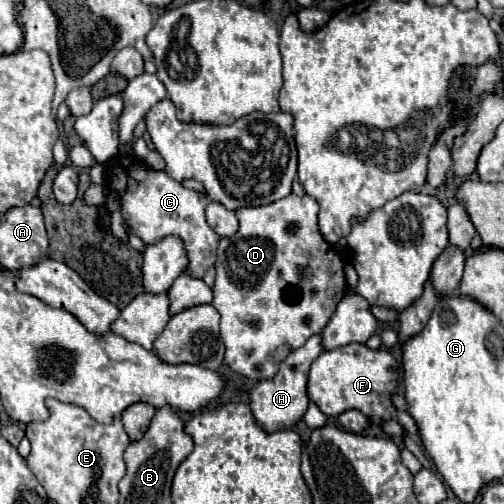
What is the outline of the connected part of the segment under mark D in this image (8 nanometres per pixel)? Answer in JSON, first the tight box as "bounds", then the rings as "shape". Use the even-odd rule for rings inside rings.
{"bounds":[211,194,345,380],"shape":[[[289,194],[265,206],[239,208],[237,234],[221,238],[211,304],[221,314],[225,362],[233,372],[251,380],[273,378],[285,354],[321,332],[345,296],[343,260],[319,232],[317,212],[315,198]]]}

